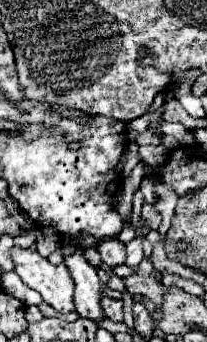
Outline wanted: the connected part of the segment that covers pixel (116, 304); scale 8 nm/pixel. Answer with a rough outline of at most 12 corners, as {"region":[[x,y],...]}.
{"region":[[101,297],[105,315],[123,321],[123,301]]}

